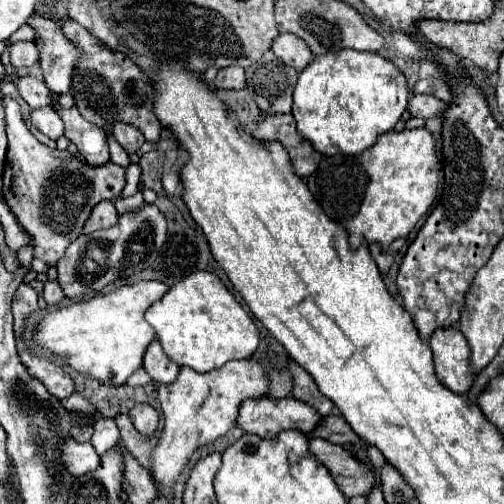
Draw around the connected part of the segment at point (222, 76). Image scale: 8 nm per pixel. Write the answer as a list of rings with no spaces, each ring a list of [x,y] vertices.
[[[231,66],[231,68],[223,68],[219,70],[215,82],[215,88],[223,88],[223,90],[239,90],[245,86],[245,72],[239,66]]]

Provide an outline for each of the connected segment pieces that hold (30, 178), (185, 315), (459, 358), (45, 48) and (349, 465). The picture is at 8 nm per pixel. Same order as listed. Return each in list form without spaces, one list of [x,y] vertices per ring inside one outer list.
[[[3,98],[7,120],[7,160],[3,170],[3,198],[17,216],[19,224],[37,242],[35,258],[47,266],[57,266],[67,246],[83,234],[83,226],[91,210],[103,202],[113,200],[125,186],[125,168],[107,162],[91,166],[77,160],[69,150],[51,150],[29,132],[21,118],[19,104],[13,98]]]
[[[193,272],[185,276],[181,282],[169,288],[169,292],[149,306],[145,312],[147,322],[155,328],[159,342],[163,344],[165,354],[177,362],[179,366],[189,366],[197,372],[209,372],[215,370],[229,360],[243,360],[251,358],[251,354],[259,346],[259,330],[255,322],[249,318],[249,314],[241,308],[241,304],[233,298],[233,294],[225,288],[225,284],[219,280],[219,276],[211,272]]]
[[[455,326],[439,328],[431,334],[429,344],[439,382],[457,394],[467,394],[477,374],[469,364],[471,352],[461,330]]]
[[[33,14],[27,24],[35,30],[35,44],[39,48],[39,64],[47,88],[53,94],[65,94],[71,88],[73,68],[79,60],[79,50],[63,36],[53,20]]]
[[[311,438],[309,450],[331,470],[337,486],[347,498],[365,496],[367,492],[371,492],[371,484],[375,484],[375,474],[367,472],[367,468],[363,468],[363,464],[359,464],[359,460],[355,460],[355,456],[347,452],[347,448],[335,446],[323,438]]]

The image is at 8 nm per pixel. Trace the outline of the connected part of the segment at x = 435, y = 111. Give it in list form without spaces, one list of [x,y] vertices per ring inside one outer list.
[[[415,94],[409,102],[409,112],[411,116],[419,116],[419,118],[435,118],[439,114],[443,114],[443,110],[447,108],[447,104],[435,96],[427,96],[427,94]]]

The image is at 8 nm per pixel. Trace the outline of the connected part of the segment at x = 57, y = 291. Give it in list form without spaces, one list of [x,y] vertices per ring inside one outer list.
[[[47,282],[45,284],[45,294],[43,294],[43,298],[45,298],[45,302],[49,304],[49,306],[57,306],[57,304],[61,304],[63,302],[63,292],[61,292],[61,288],[59,288],[59,284],[53,284],[53,282]]]

